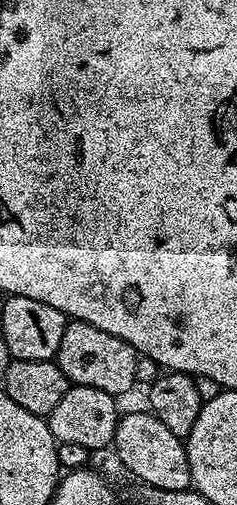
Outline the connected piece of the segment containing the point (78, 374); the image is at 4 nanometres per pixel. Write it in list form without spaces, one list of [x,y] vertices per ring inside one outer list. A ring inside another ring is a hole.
[[[71,320],[64,331],[64,339],[60,339],[56,360],[71,385],[100,387],[100,391],[121,395],[133,387],[138,377],[140,354],[131,345],[124,343],[124,339],[108,335],[108,331],[92,327],[92,323]]]

